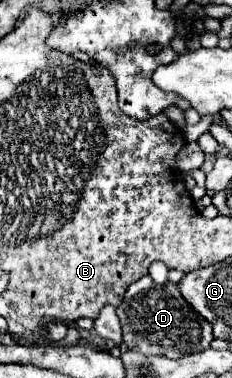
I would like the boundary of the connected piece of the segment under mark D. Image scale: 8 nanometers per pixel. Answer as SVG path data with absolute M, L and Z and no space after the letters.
M149 275L135 281L117 309L123 327L123 343L143 355L163 355L167 359L179 359L195 351L203 351L215 339L211 325L197 315L191 305L183 299L177 283L157 285Z

